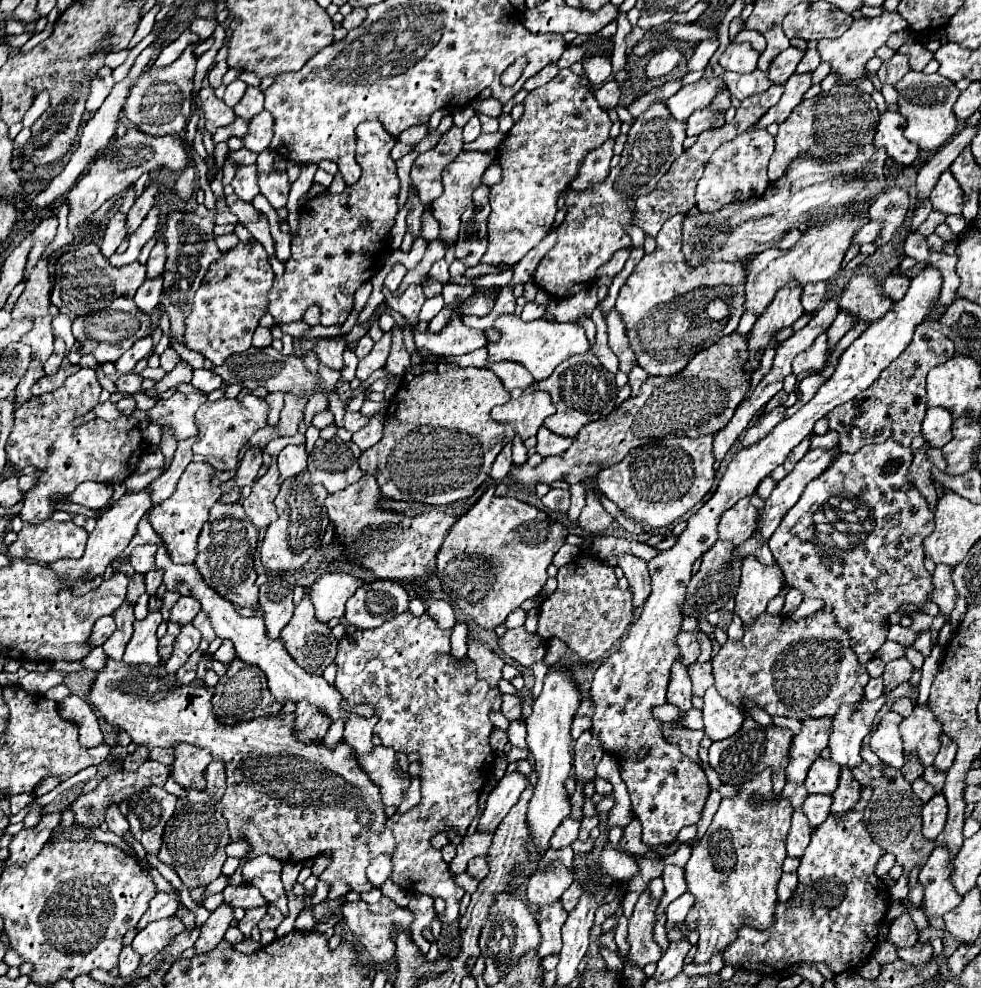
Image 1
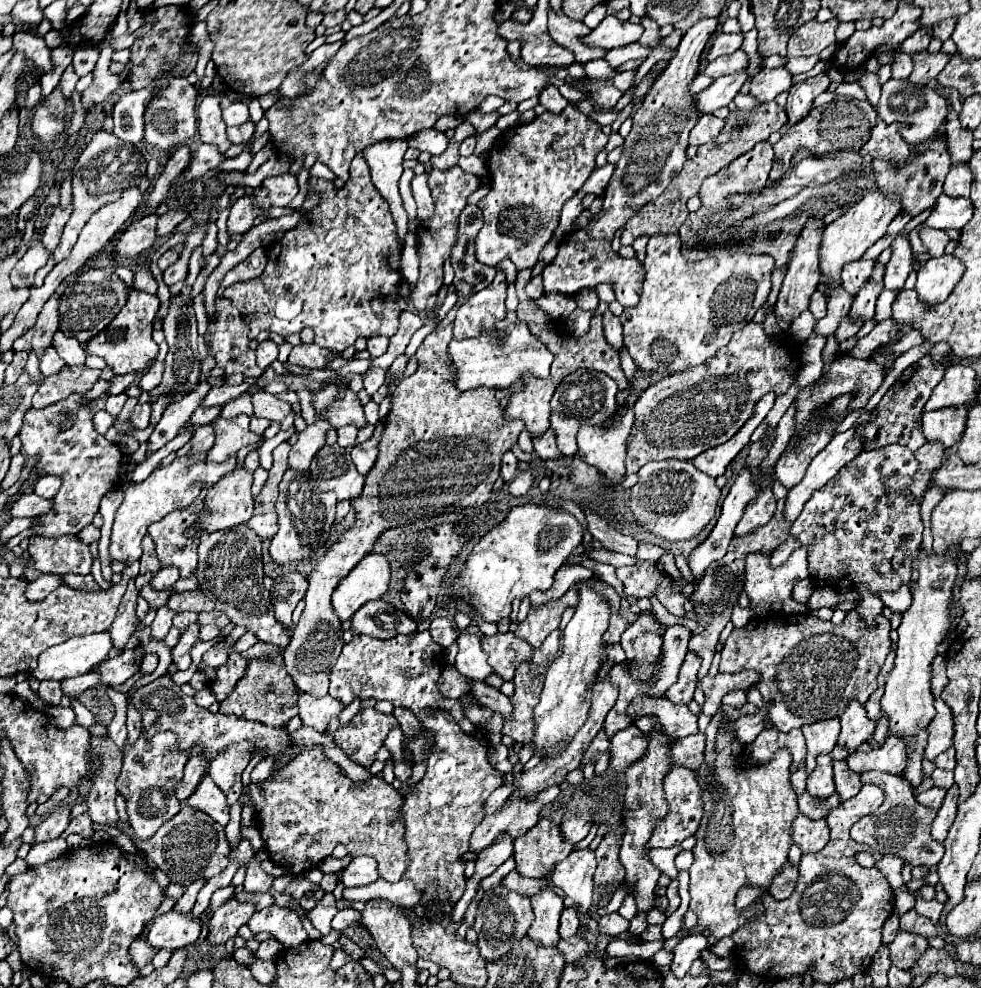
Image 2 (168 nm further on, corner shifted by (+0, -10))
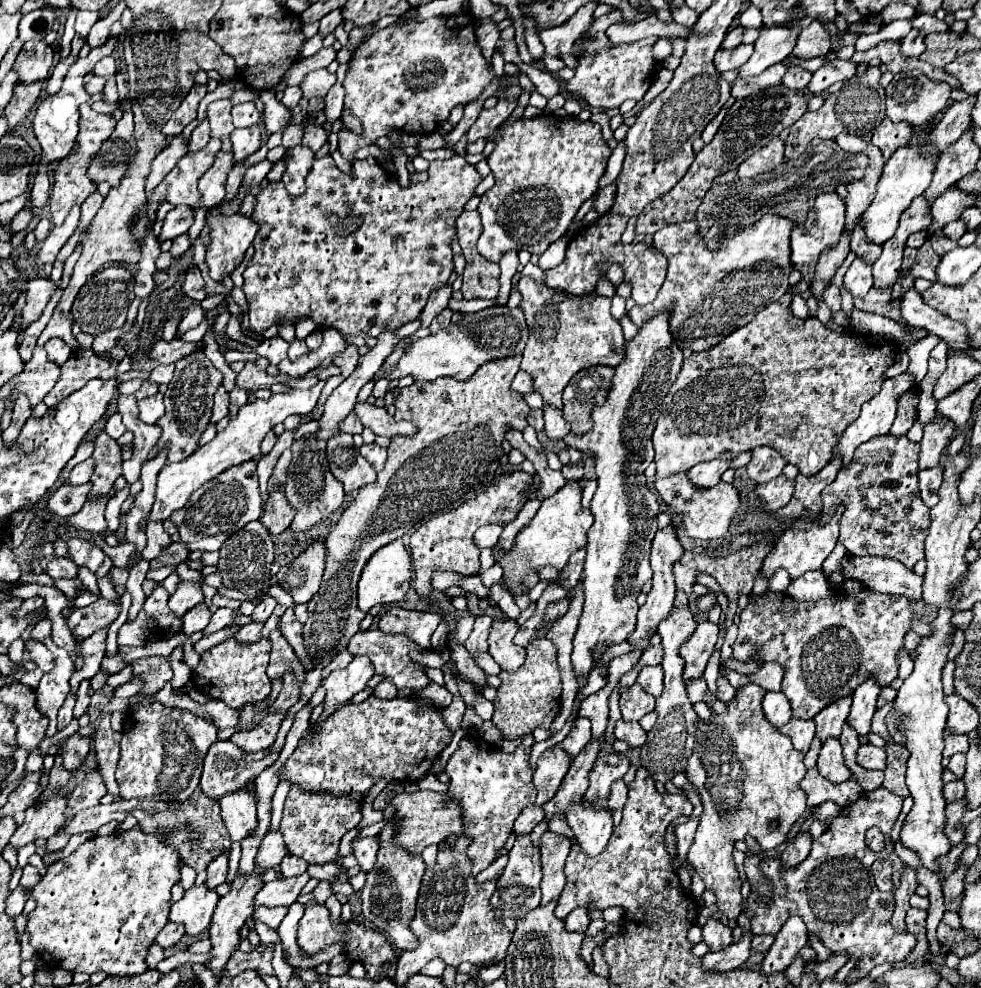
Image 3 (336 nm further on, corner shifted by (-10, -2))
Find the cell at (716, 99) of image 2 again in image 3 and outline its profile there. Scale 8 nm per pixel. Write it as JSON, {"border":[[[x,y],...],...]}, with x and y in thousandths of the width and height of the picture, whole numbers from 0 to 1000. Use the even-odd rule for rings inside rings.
{"border":[[[778,27],[774,39],[770,41],[770,52],[764,62],[753,68],[751,80],[764,80],[778,74],[782,68],[800,62],[800,58],[810,48],[810,31],[800,31],[798,27]]]}

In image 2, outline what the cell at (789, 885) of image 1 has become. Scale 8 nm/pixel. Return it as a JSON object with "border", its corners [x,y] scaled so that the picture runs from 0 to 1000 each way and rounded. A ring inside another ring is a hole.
{"border":[[[804,871],[800,873],[800,878],[796,878],[794,886],[788,888],[786,896],[784,896],[784,904],[790,908],[790,910],[800,910],[808,904],[808,898],[810,898],[810,892],[812,892],[812,876],[806,876]]]}

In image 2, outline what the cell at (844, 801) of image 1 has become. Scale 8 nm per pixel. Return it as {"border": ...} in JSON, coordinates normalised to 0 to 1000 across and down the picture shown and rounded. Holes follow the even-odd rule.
{"border":[[[851,768],[849,770],[849,780],[851,780],[851,795],[853,795],[853,803],[855,803],[857,811],[872,807],[876,803],[876,799],[880,797],[876,784],[865,780],[861,768]]]}

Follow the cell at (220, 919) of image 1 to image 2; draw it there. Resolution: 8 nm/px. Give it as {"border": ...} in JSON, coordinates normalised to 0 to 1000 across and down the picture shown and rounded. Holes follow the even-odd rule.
{"border":[[[242,910],[229,912],[215,928],[211,952],[215,956],[225,956],[231,950],[240,948],[244,938],[252,936],[252,932],[256,930],[258,924],[260,924],[260,916],[258,914],[246,914]]]}

